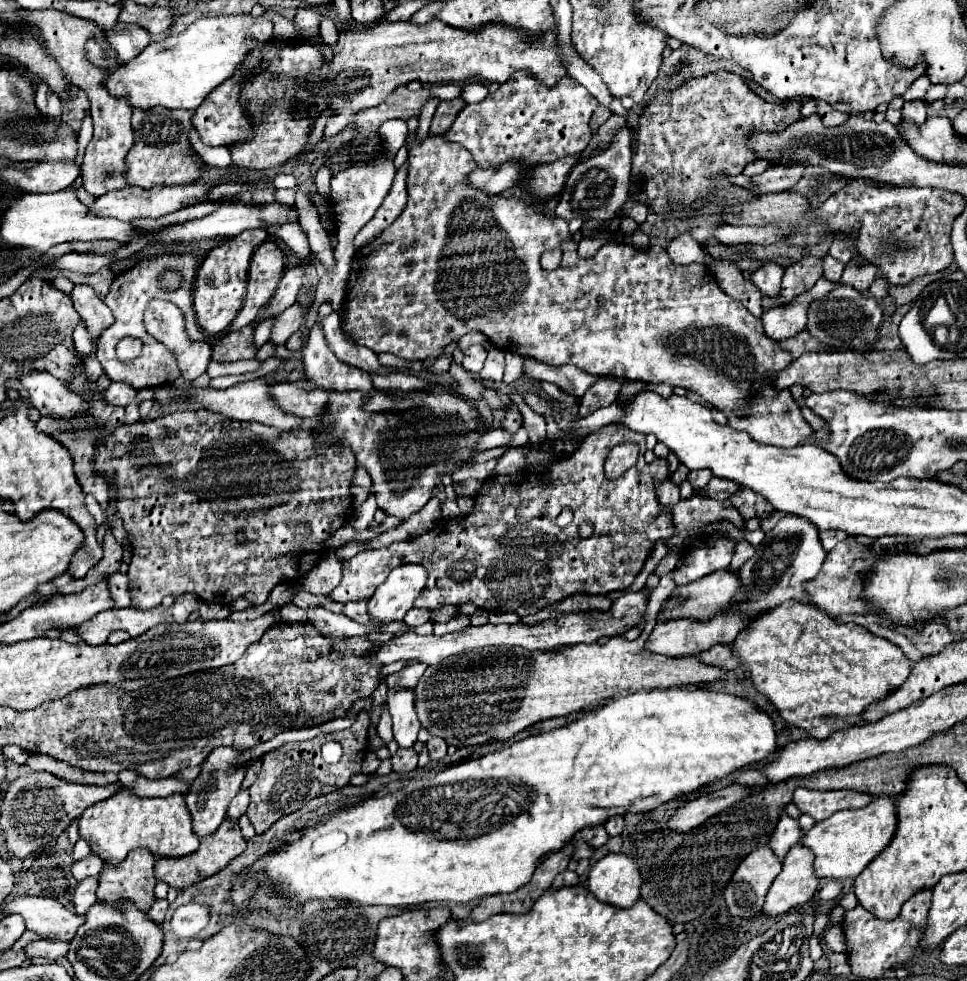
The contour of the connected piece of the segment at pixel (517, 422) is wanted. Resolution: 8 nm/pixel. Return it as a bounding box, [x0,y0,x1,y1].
[501,404,521,434]

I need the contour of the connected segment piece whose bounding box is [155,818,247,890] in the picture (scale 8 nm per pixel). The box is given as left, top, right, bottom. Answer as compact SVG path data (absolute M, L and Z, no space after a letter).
M225 818L221 822L221 826L207 838L201 840L201 846L199 850L195 850L193 854L187 854L187 856L179 856L179 858L167 858L167 856L161 856L155 864L155 878L157 880L163 880L167 882L169 886L175 886L177 890L183 890L211 874L215 874L215 870L221 870L223 866L227 866L227 862L235 856L239 856L243 850L247 848L247 842L241 834L241 828L239 828L239 822L237 820L231 820L231 818Z

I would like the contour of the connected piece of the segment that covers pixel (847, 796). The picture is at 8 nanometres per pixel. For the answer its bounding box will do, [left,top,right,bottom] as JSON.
[793,788,873,820]

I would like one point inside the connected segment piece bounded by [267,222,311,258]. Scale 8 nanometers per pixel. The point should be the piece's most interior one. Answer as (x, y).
(291, 233)

